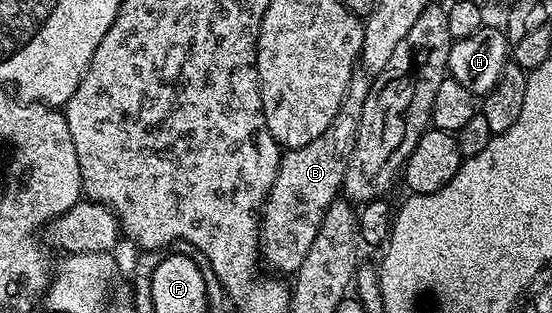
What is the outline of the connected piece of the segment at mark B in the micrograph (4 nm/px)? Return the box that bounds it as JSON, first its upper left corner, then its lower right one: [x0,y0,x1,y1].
[260,70,372,274]

